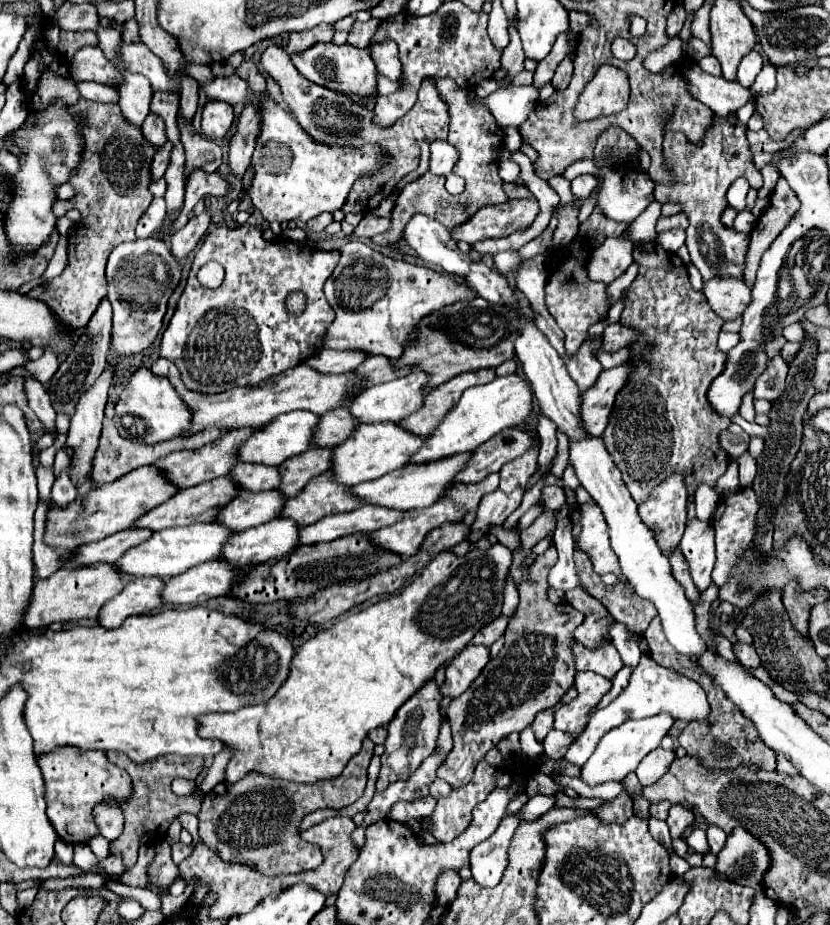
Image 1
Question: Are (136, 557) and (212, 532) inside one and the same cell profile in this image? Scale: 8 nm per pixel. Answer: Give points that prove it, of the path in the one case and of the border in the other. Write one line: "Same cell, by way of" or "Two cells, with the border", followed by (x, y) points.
Same cell, by way of (170, 564)

